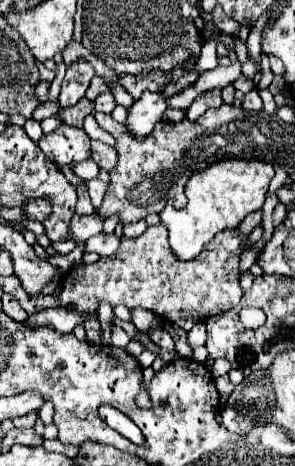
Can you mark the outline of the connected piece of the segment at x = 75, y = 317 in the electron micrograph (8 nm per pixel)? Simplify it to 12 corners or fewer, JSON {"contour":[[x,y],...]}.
{"contour":[[48,307],[26,323],[72,331],[86,317],[74,309]]}

